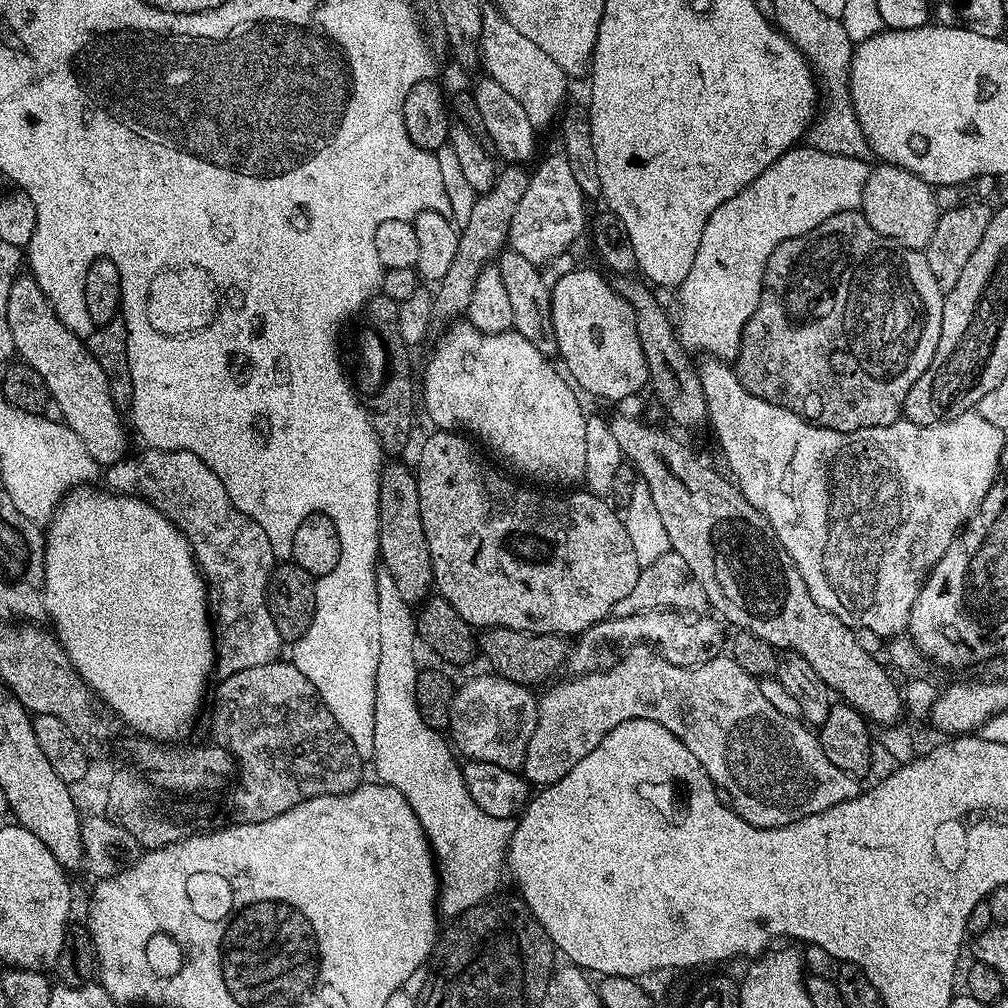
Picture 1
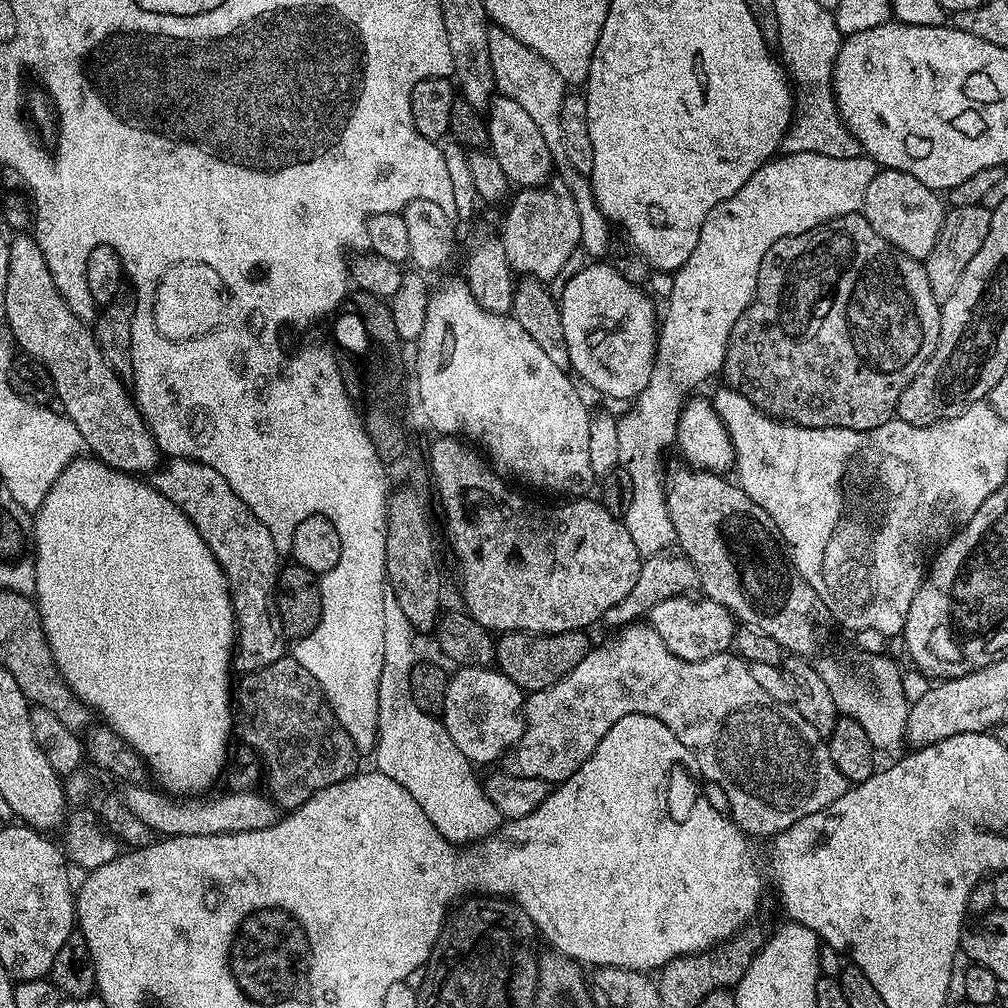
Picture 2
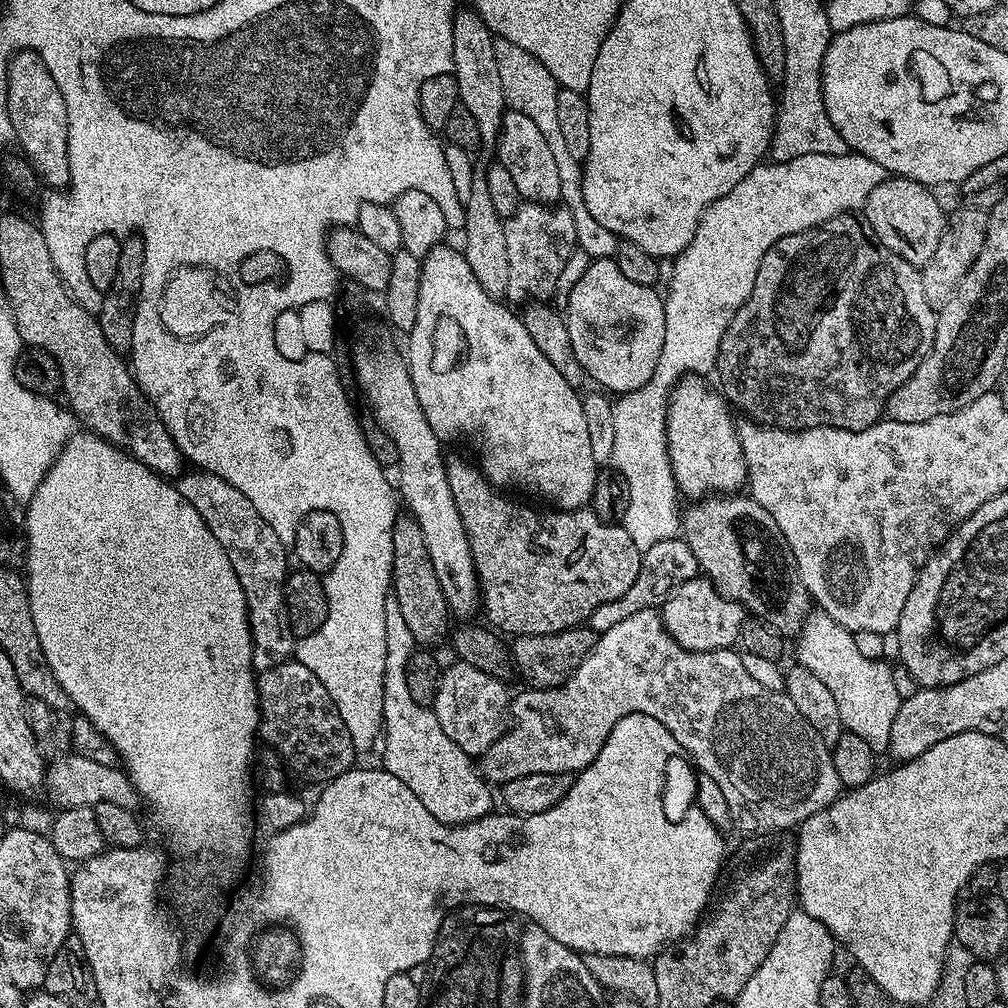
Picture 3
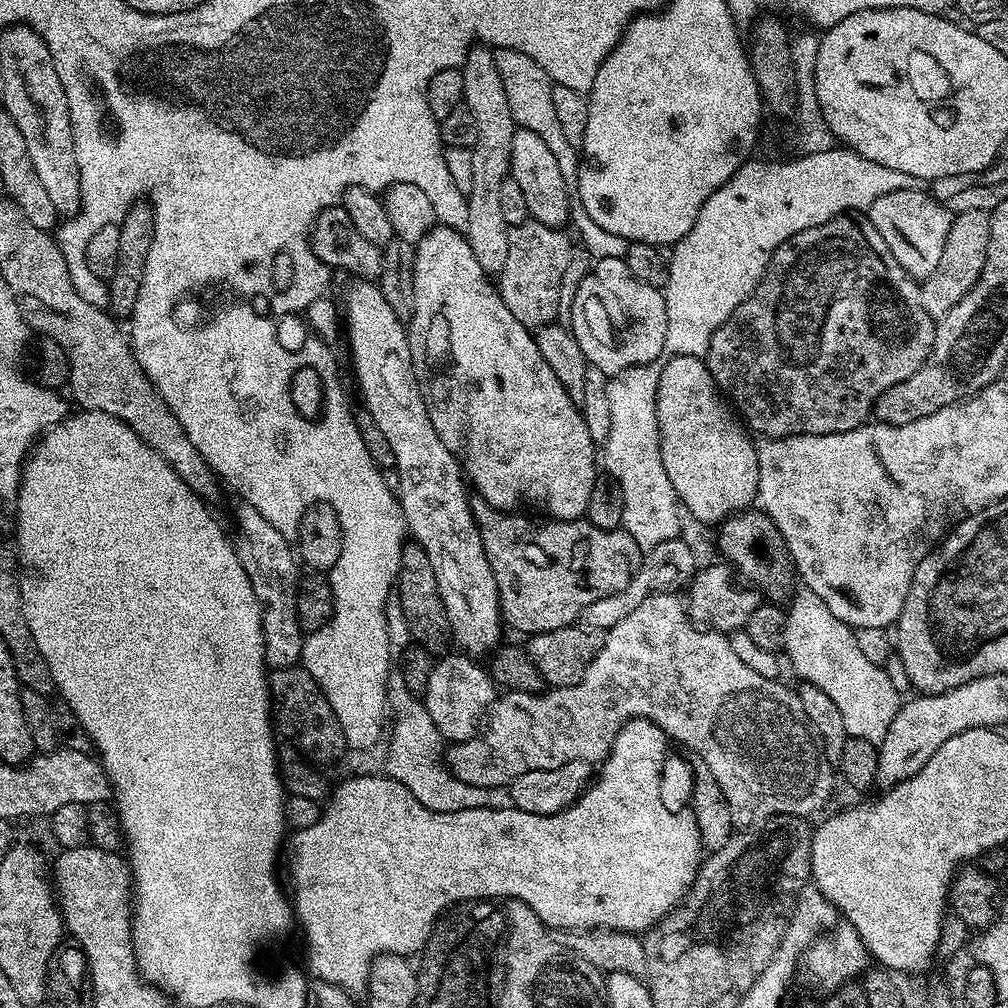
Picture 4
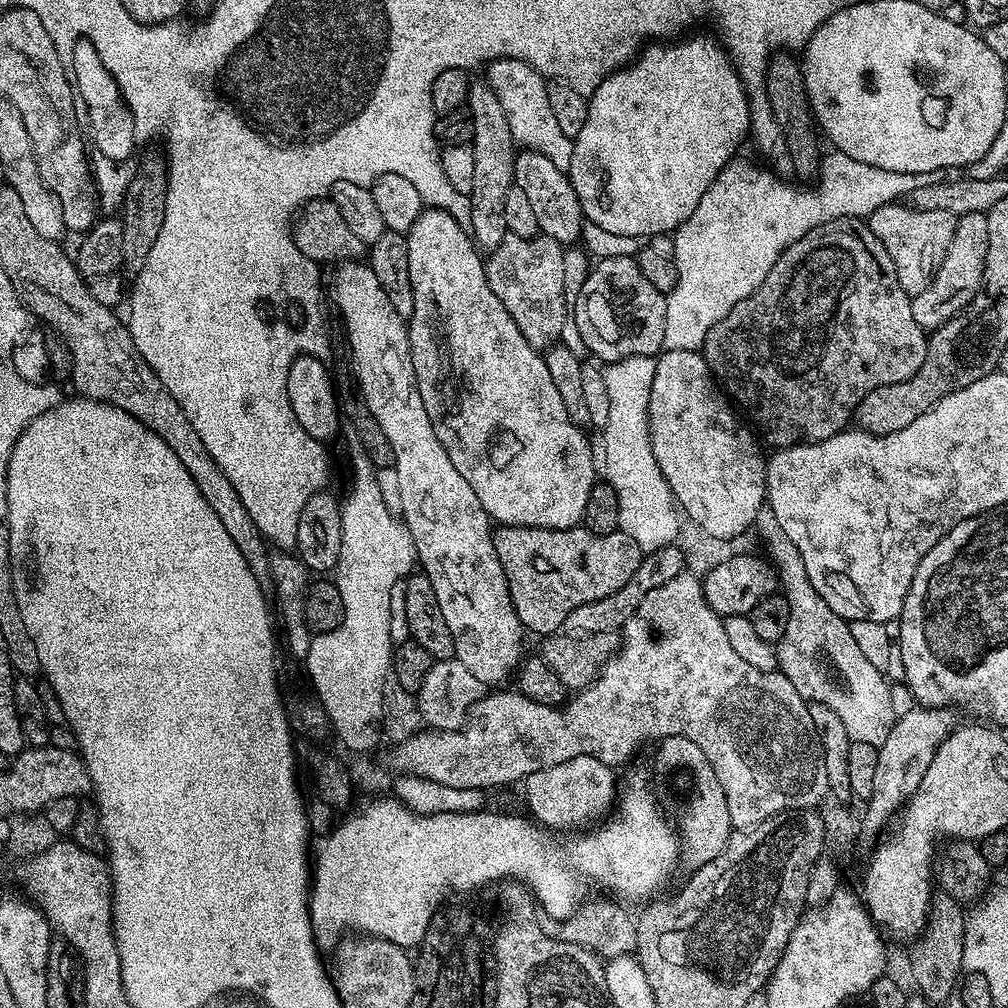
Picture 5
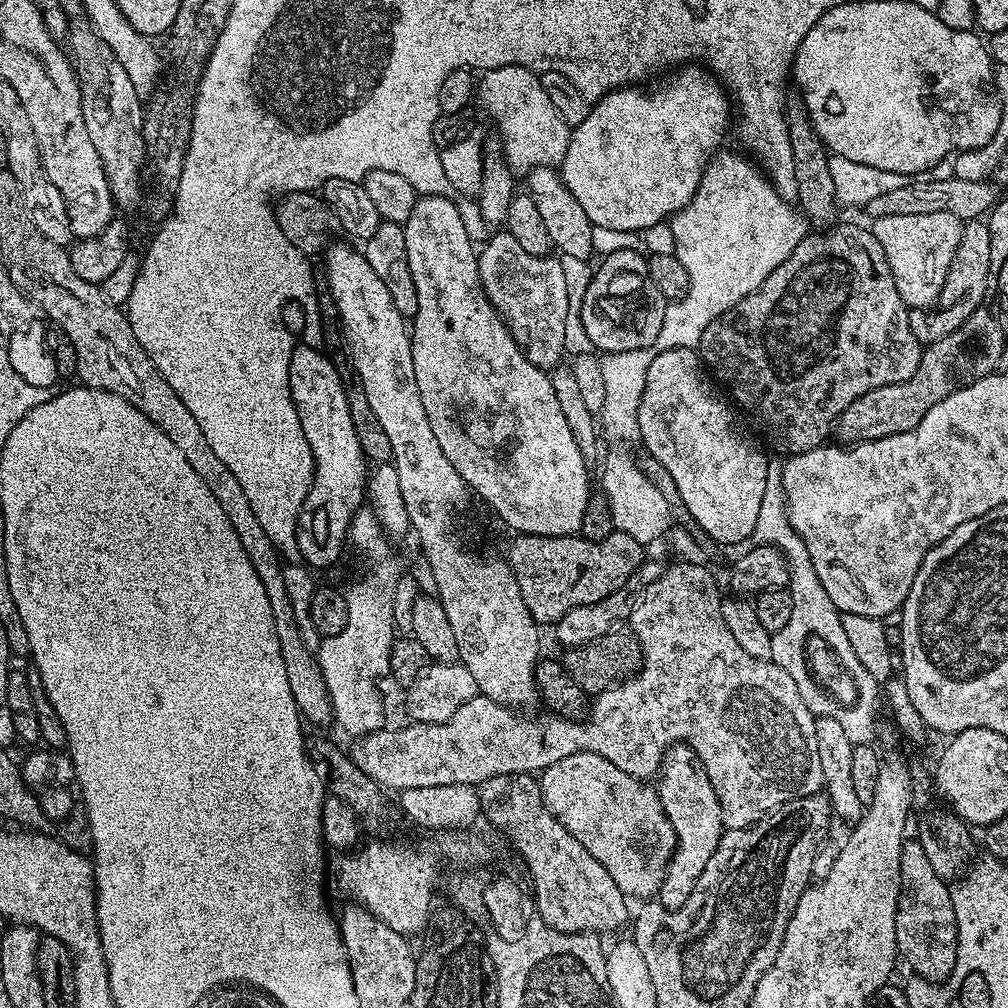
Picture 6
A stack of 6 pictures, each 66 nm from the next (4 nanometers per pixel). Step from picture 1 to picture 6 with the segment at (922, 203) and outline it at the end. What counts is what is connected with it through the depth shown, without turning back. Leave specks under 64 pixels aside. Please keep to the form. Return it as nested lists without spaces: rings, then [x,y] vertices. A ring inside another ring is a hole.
[[[890,214],[875,217],[871,221],[870,227],[874,238],[878,238],[886,254],[886,262],[890,262],[894,286],[898,286],[898,294],[902,294],[902,302],[907,304],[909,309],[931,308],[935,305],[942,290],[942,282],[946,282],[946,270],[950,270],[950,262],[954,262],[958,242],[962,242],[964,226],[965,221],[954,218],[954,214]]]

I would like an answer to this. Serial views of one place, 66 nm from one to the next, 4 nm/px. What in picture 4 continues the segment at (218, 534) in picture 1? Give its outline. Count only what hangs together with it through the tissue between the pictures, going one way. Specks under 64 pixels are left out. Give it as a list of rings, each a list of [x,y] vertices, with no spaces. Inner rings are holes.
[[[243,502],[237,505],[234,543],[242,570],[246,570],[258,598],[264,635],[264,663],[272,670],[295,668],[304,655],[305,633],[300,631],[296,617],[296,590],[302,579],[301,561],[290,541],[282,538],[282,534],[278,534],[278,530],[274,530],[274,526],[254,510],[254,506]]]

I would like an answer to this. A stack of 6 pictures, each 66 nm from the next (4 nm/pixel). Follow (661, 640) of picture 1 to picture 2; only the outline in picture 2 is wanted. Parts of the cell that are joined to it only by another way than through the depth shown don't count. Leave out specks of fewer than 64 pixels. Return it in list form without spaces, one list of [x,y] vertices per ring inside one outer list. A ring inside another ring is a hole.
[[[685,594],[666,598],[658,602],[648,611],[646,620],[653,630],[662,638],[662,642],[678,658],[698,662],[719,652],[727,652],[732,648],[732,639],[736,637],[737,621],[728,613],[726,606],[707,598],[691,600],[691,595]]]

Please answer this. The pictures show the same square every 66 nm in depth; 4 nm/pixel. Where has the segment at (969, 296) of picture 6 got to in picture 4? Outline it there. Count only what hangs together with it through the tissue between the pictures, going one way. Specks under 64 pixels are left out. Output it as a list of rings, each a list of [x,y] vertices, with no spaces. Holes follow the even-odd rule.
[[[966,210],[953,215],[950,234],[946,234],[946,246],[942,246],[942,259],[934,266],[934,274],[930,274],[920,284],[920,306],[933,318],[945,316],[950,309],[958,306],[962,298],[972,289],[978,274],[982,274],[982,266],[986,266],[986,246],[990,246],[990,215],[982,210]]]

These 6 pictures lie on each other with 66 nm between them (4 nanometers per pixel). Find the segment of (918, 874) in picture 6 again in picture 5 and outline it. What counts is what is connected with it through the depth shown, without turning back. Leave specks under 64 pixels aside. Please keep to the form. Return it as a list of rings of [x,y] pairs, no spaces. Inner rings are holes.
[[[940,890],[933,895],[924,930],[911,945],[912,976],[920,987],[917,988],[919,995],[929,1002],[944,1000],[951,992],[953,995],[957,991],[964,968],[962,946],[966,934],[965,919],[965,909],[957,900],[950,898],[950,894]]]

